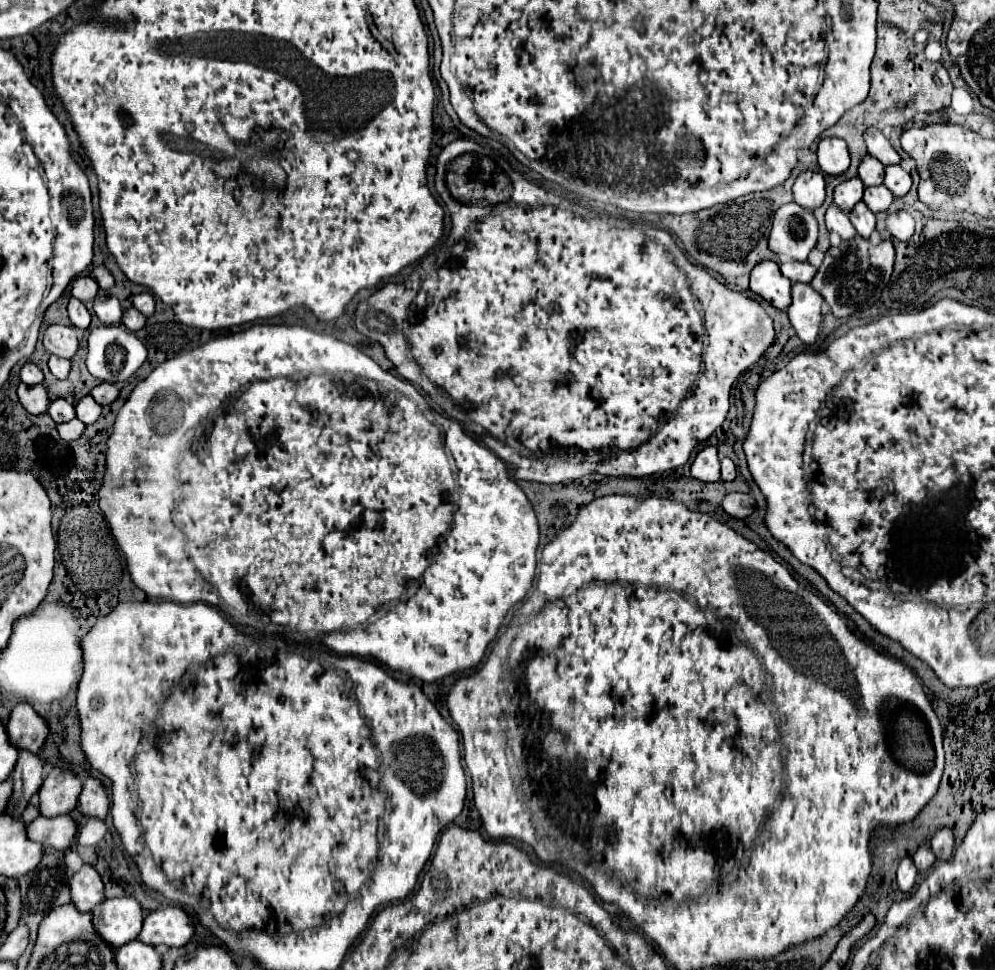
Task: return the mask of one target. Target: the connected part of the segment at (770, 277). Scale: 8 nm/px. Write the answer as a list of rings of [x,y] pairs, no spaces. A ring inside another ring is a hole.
[[[760,261],[750,271],[750,291],[762,295],[768,303],[778,309],[788,309],[788,305],[792,303],[790,287],[792,281],[780,273],[776,261]]]

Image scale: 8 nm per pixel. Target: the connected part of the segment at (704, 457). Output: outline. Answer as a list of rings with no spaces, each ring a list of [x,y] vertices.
[[[706,445],[702,451],[698,451],[692,463],[692,475],[706,483],[720,481],[720,459],[718,459],[716,447]]]

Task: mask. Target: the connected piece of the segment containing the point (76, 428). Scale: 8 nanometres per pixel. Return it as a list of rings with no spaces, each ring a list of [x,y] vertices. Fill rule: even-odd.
[[[72,419],[68,423],[60,423],[58,425],[58,433],[60,433],[60,437],[64,441],[74,441],[74,439],[78,439],[84,433],[84,425],[82,425],[82,421]]]

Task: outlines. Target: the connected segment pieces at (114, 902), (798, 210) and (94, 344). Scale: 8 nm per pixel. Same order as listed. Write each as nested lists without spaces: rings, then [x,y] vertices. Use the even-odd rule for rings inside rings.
[[[132,897],[104,899],[102,903],[98,903],[98,907],[94,907],[92,921],[98,935],[112,949],[118,949],[138,937],[144,913],[140,909],[140,903]]]
[[[798,203],[782,205],[772,223],[768,245],[782,259],[806,261],[818,239],[818,223],[810,209],[802,209]]]
[[[100,325],[96,329],[90,329],[86,367],[96,379],[108,383],[122,383],[128,377],[132,377],[144,361],[146,361],[146,347],[132,331],[122,329],[118,325]]]

